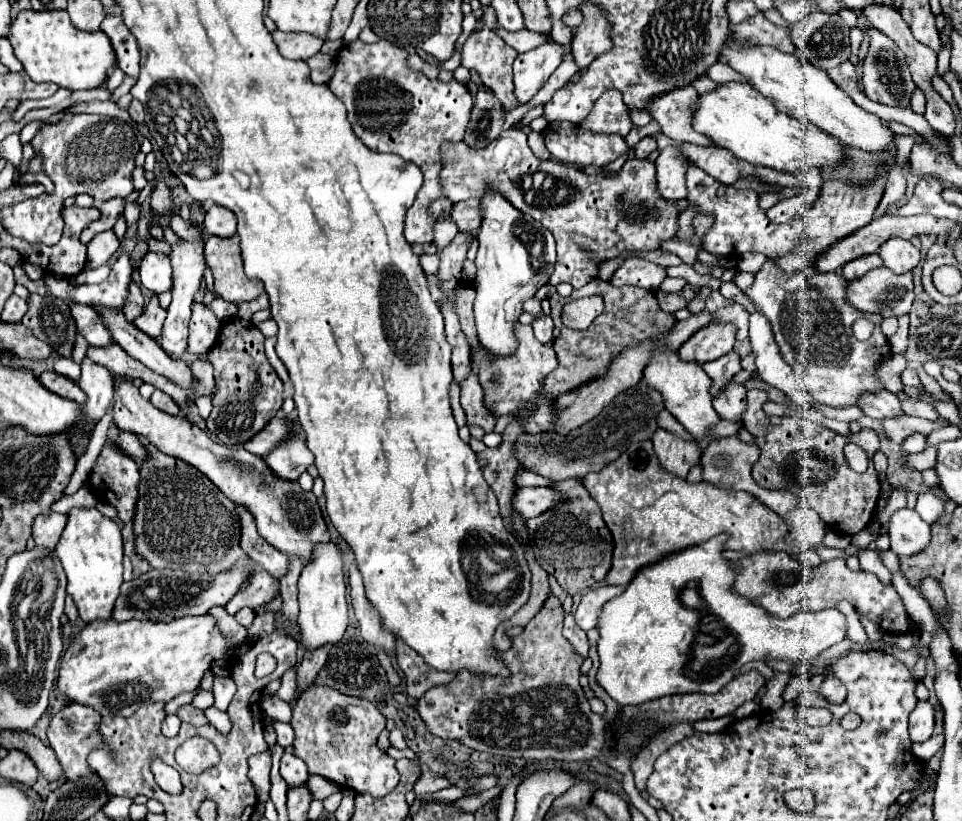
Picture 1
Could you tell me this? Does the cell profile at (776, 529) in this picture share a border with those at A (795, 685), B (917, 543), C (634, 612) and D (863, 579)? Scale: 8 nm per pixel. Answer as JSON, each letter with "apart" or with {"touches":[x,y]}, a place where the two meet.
{"A":"apart","B":"apart","C":{"touches":[681,548]},"D":{"touches":[769,550]}}

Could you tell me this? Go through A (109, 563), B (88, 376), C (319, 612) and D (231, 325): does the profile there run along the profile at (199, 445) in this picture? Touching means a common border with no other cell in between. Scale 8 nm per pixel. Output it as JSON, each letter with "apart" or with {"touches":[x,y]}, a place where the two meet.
{"A":"apart","B":{"touches":[114,388]},"C":{"touches":[312,548]},"D":{"touches":[230,446]}}

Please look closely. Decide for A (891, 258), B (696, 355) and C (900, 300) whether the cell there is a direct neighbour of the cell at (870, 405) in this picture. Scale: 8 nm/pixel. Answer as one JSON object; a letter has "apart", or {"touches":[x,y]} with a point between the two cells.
{"A":"apart","B":"apart","C":"apart"}

